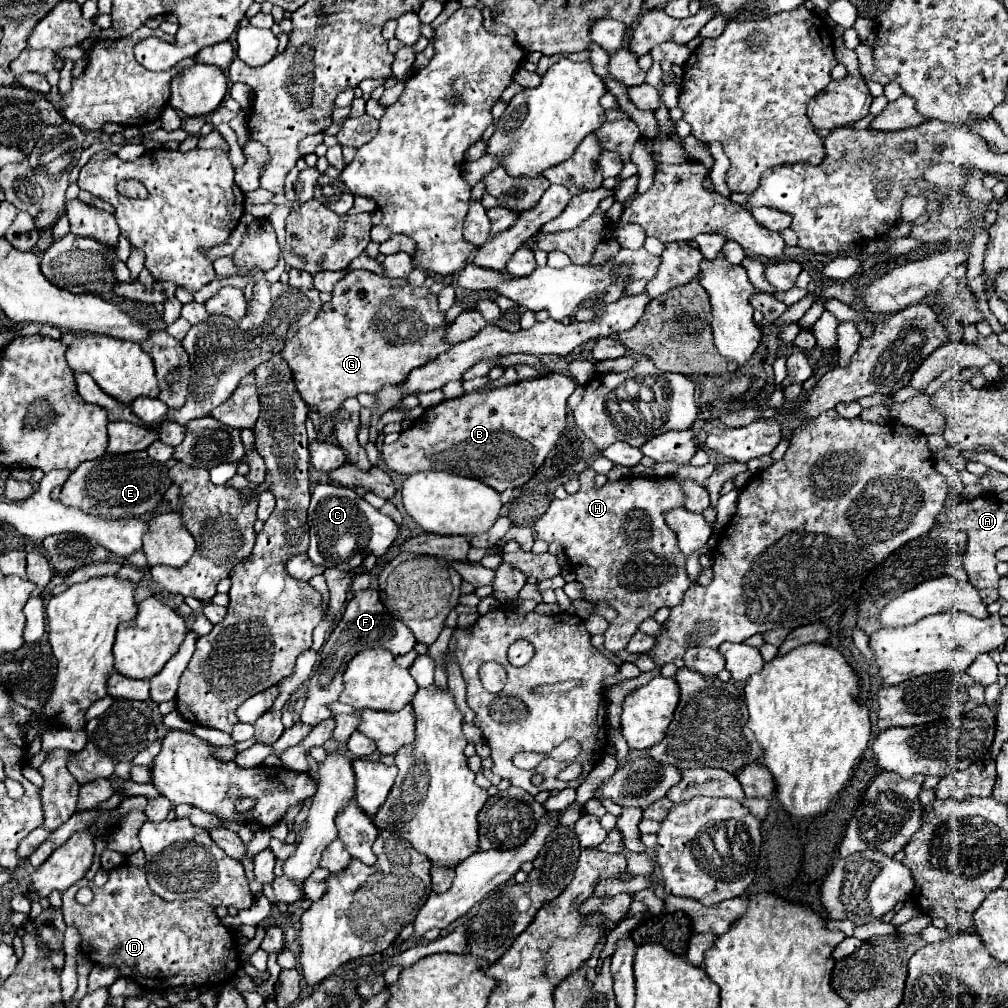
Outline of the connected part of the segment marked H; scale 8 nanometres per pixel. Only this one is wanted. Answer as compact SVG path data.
M584 470L580 474L580 490L564 500L552 500L550 508L536 520L532 526L532 538L544 540L548 544L558 542L572 570L576 572L576 580L584 586L584 596L588 602L610 600L610 606L618 612L618 618L604 632L604 648L608 652L620 652L626 648L628 640L638 632L640 622L652 618L658 608L674 608L682 602L690 580L684 570L684 556L680 556L680 548L676 544L676 534L668 528L664 514L672 508L682 508L686 504L686 490L682 486L680 476L668 478L652 478L652 476L636 476L624 478L616 482L606 482L602 488L594 488L594 472Z

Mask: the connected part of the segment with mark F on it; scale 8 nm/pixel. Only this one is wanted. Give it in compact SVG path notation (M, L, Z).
M368 588L368 590L356 592L352 596L352 600L348 602L344 616L340 618L340 622L332 630L330 638L318 652L318 656L320 656L316 662L318 666L314 666L314 674L308 680L308 700L304 704L304 712L302 712L300 720L304 720L304 724L308 724L308 726L316 726L324 718L332 716L328 712L328 704L338 700L338 696L342 692L342 672L346 670L352 656L356 656L356 652L360 652L364 648L380 646L380 648L388 648L394 656L400 656L400 654L410 652L414 642L416 640L414 640L412 632L384 608L384 604L380 602L378 590Z

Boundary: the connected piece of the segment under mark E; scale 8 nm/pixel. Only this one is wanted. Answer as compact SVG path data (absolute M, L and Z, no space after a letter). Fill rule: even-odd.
M128 452L128 454L104 454L102 458L88 460L80 464L70 478L64 482L60 492L60 502L84 508L84 512L124 516L124 514L146 514L156 508L164 492L170 488L172 480L168 468L162 462L156 462L148 452Z

